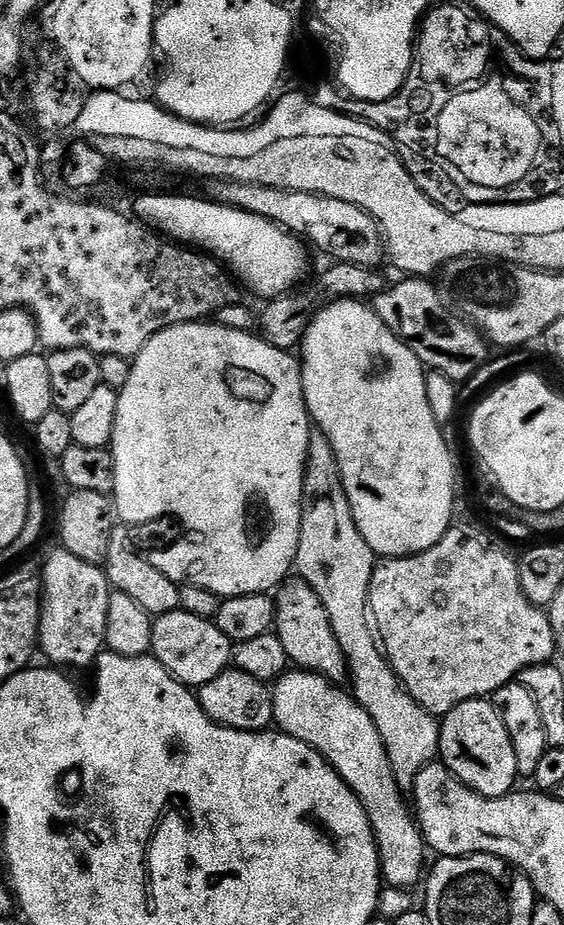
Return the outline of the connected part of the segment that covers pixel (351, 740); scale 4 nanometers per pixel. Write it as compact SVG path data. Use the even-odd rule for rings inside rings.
M289 670L275 681L271 693L272 719L275 727L286 733L287 736L293 736L306 742L306 746L310 746L315 752L322 754L326 763L343 778L346 786L350 786L350 790L354 790L354 794L362 802L362 806L366 810L366 818L370 818L370 826L374 830L374 838L380 855L380 874L383 883L389 888L415 889L415 884L419 885L426 876L424 836L420 832L420 825L416 823L409 801L408 804L404 801L405 793L394 778L390 758L386 758L386 746L382 746L382 734L378 734L378 726L374 726L374 718L370 718L370 714L366 714L366 710L359 704L351 691L344 689L343 692L340 686L337 686L333 681L313 672Z

